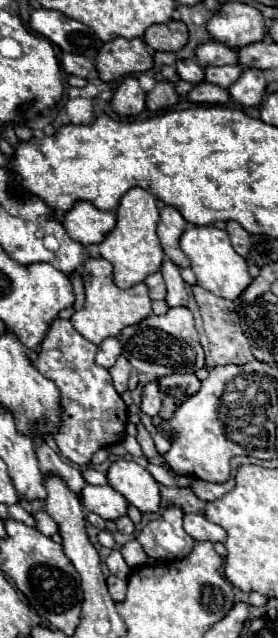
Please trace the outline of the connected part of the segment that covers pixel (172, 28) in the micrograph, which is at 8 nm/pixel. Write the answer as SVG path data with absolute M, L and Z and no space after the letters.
M181 21L151 25L145 31L143 41L153 51L179 51L187 43L187 25Z

